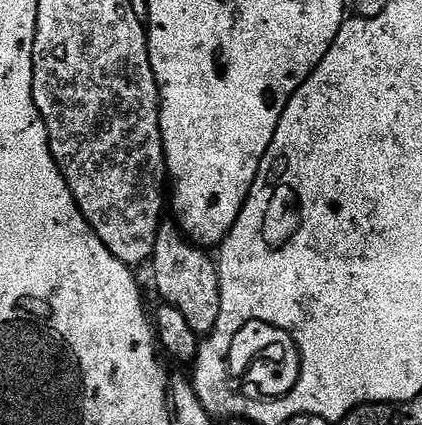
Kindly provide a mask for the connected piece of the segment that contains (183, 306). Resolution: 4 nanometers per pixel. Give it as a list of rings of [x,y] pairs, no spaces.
[[[160,224],[155,256],[149,268],[155,272],[155,289],[163,296],[166,304],[172,305],[181,315],[185,315],[189,327],[200,335],[210,335],[215,329],[217,315],[221,315],[221,295],[219,294],[219,267],[206,248],[188,241],[174,224]]]

